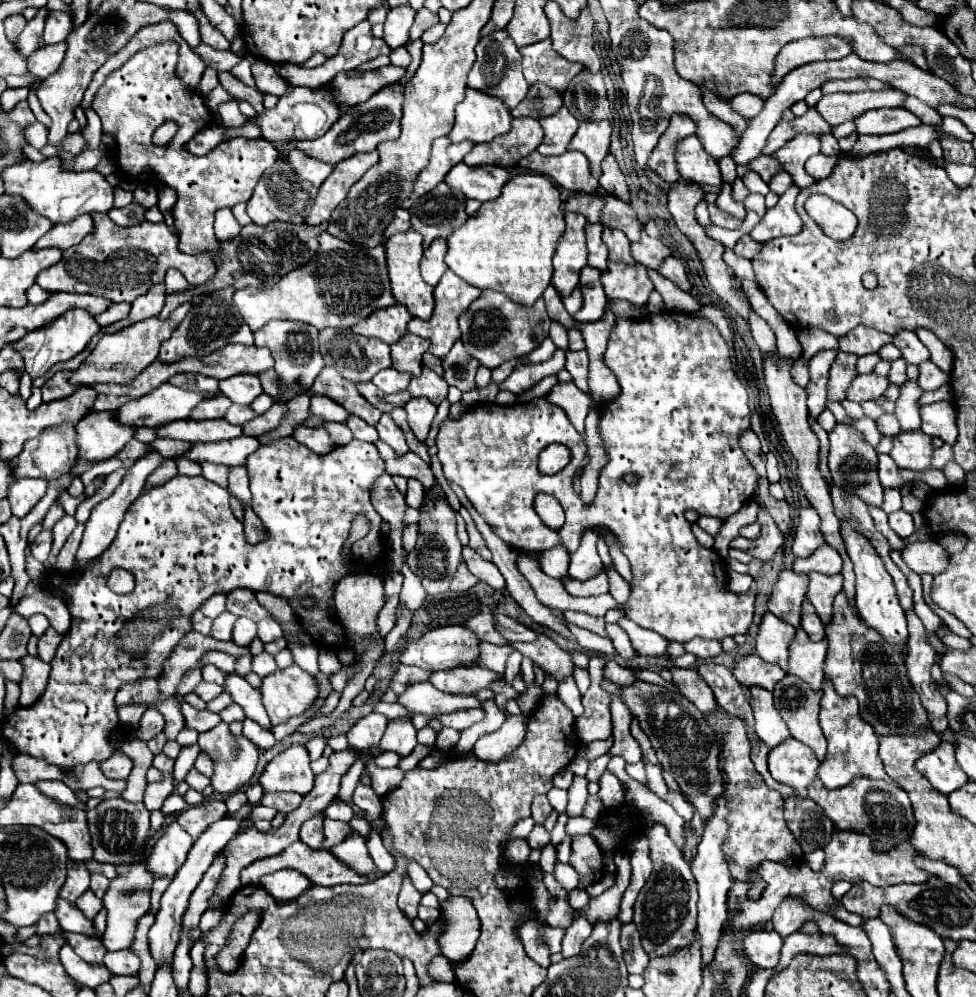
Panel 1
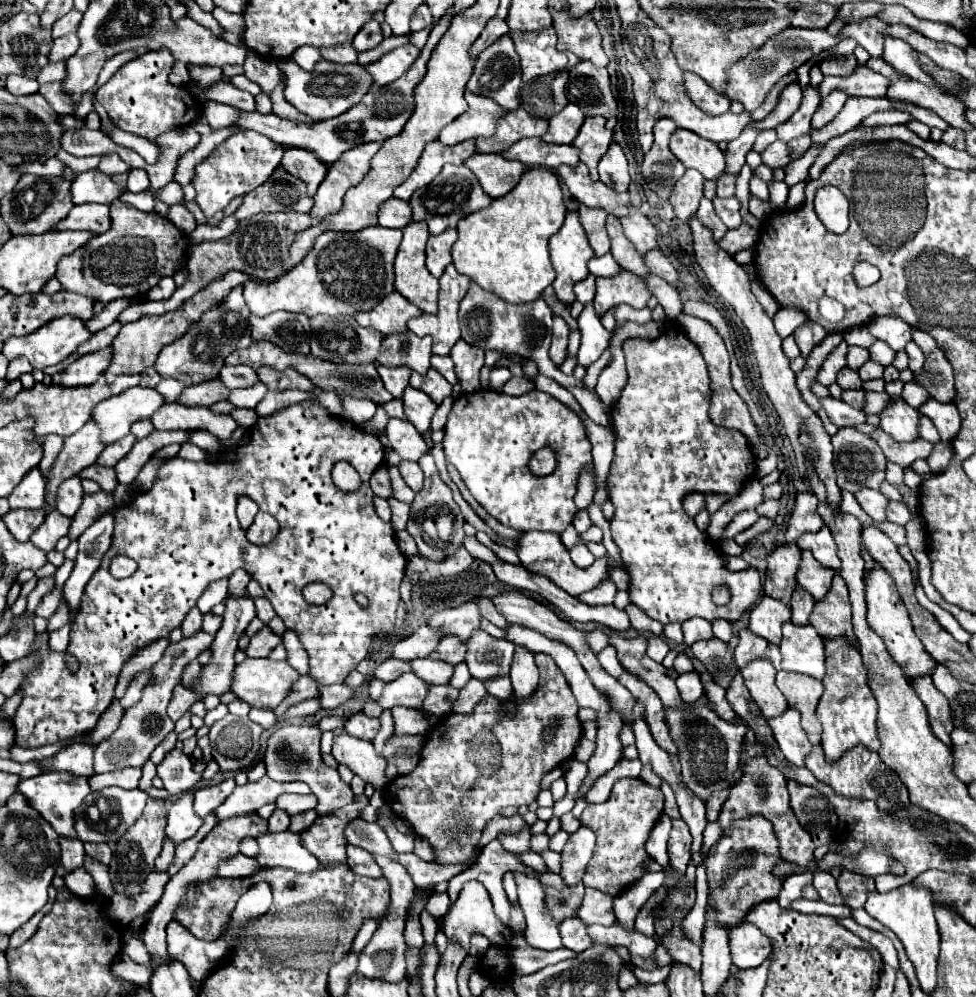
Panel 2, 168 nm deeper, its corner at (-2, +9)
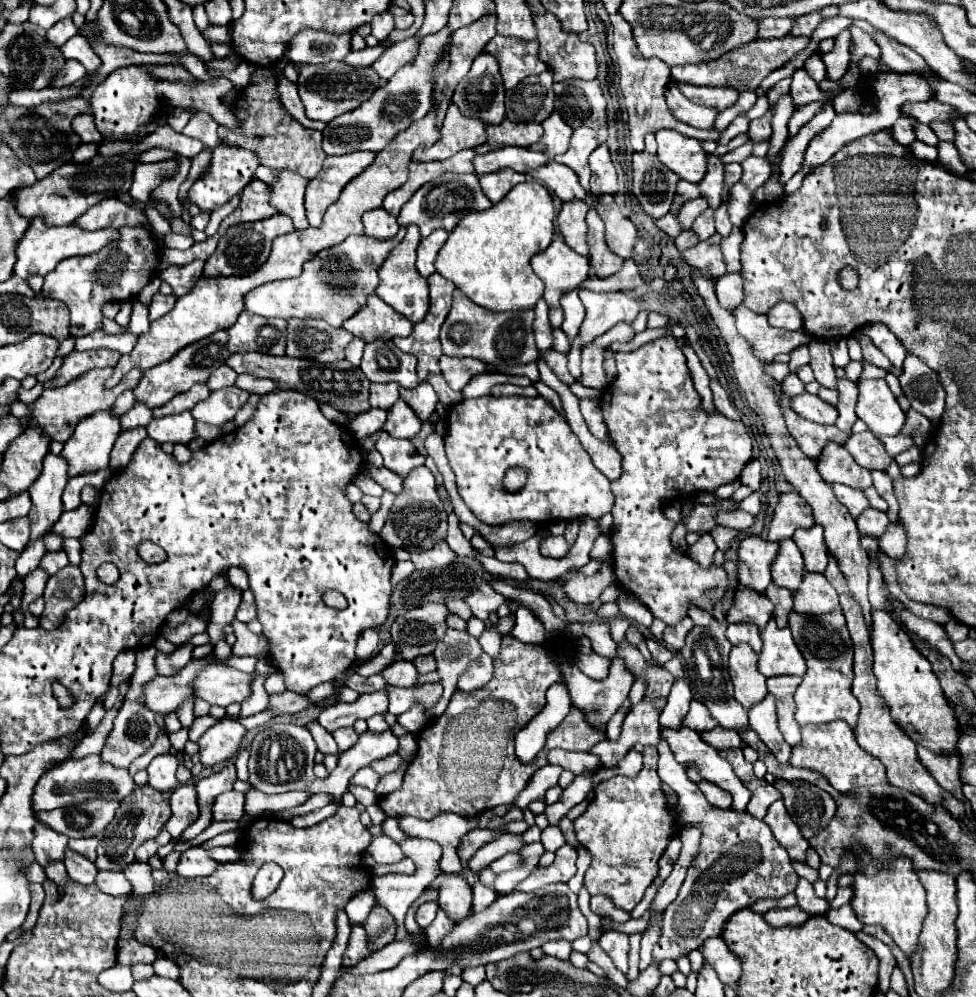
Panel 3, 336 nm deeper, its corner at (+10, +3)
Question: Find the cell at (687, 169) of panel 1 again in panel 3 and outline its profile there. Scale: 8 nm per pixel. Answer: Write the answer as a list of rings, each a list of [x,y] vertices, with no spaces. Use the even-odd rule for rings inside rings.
[[[659,130],[657,134],[657,156],[673,170],[681,180],[701,182],[707,174],[707,154],[701,142],[677,134],[675,130]]]

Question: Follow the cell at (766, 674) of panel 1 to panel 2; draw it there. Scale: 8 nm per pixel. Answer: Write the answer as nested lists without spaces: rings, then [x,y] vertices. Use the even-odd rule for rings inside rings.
[[[749,628],[739,630],[739,644],[735,648],[735,662],[739,668],[747,666],[755,658],[767,658],[773,662],[777,670],[781,670],[781,654],[777,644],[769,644],[769,640],[761,640],[761,636],[753,636]]]

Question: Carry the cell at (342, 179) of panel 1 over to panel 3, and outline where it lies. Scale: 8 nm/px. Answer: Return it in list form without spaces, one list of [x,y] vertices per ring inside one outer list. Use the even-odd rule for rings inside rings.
[[[353,152],[345,156],[327,156],[321,174],[317,174],[305,192],[305,208],[309,226],[319,226],[329,204],[333,204],[343,186],[365,170],[375,158],[375,152]]]

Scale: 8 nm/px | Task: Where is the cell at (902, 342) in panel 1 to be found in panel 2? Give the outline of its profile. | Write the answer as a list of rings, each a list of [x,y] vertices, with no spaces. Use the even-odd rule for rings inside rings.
[[[881,316],[877,320],[871,320],[867,324],[867,328],[869,328],[869,332],[875,334],[877,340],[883,340],[895,352],[905,350],[907,342],[911,342],[911,334],[913,334],[913,328],[895,316]]]

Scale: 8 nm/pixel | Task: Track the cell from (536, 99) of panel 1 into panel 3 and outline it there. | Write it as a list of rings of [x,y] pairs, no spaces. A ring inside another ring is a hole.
[[[553,74],[529,76],[511,94],[507,94],[509,114],[527,122],[543,122],[553,112]]]

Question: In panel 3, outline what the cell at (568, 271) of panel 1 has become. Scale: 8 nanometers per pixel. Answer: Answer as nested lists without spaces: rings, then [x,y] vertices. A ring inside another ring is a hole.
[[[555,238],[545,250],[531,258],[535,274],[545,282],[543,300],[549,306],[549,322],[559,328],[563,322],[563,310],[559,306],[561,294],[581,286],[589,276],[589,258],[573,252],[563,238]]]

